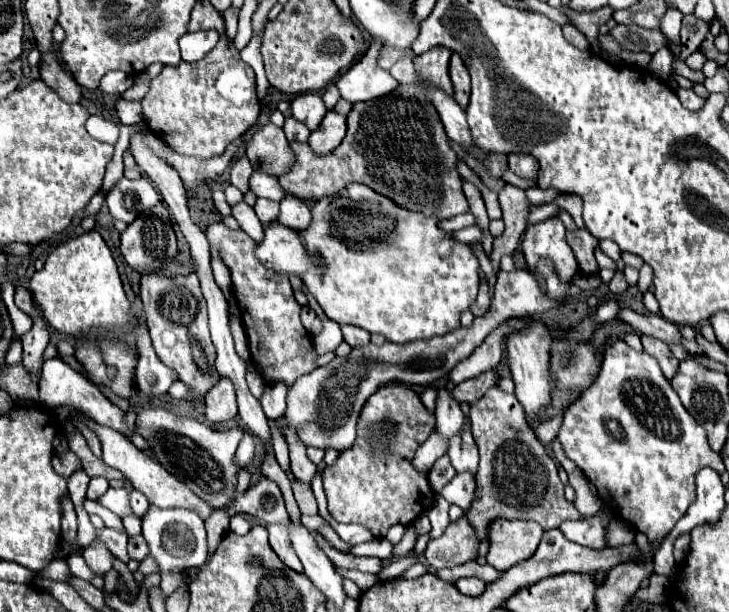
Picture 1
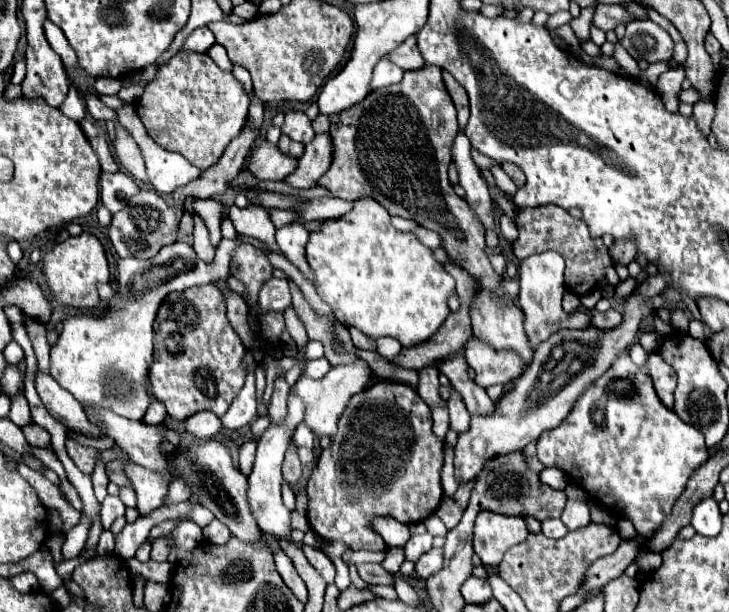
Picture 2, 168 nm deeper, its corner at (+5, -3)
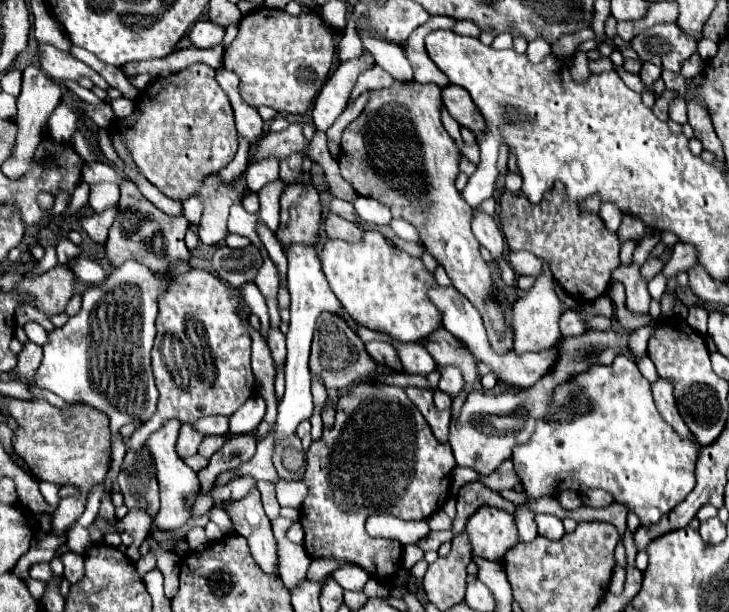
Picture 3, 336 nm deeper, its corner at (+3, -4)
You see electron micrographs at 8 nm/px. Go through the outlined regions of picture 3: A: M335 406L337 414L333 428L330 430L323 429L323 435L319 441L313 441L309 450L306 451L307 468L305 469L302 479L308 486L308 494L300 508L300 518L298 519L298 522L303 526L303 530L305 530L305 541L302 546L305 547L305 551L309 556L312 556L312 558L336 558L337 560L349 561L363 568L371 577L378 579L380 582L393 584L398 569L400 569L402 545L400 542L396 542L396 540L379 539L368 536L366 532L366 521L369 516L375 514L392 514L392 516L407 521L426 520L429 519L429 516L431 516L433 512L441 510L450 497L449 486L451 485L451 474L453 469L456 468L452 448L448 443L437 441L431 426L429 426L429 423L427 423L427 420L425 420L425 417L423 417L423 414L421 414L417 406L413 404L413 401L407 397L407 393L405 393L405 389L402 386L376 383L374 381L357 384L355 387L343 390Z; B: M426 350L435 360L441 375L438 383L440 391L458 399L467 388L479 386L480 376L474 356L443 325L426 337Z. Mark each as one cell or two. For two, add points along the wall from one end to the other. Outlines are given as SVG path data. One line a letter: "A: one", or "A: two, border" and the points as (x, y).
A: one
B: two, border (437, 366), (455, 366), (461, 373), (467, 387)

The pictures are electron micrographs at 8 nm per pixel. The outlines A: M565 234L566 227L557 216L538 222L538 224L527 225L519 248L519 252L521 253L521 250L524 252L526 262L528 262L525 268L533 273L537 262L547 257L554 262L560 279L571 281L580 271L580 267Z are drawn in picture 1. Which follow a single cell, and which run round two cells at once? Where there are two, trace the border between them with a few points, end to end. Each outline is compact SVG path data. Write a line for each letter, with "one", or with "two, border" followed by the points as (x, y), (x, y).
A: one

